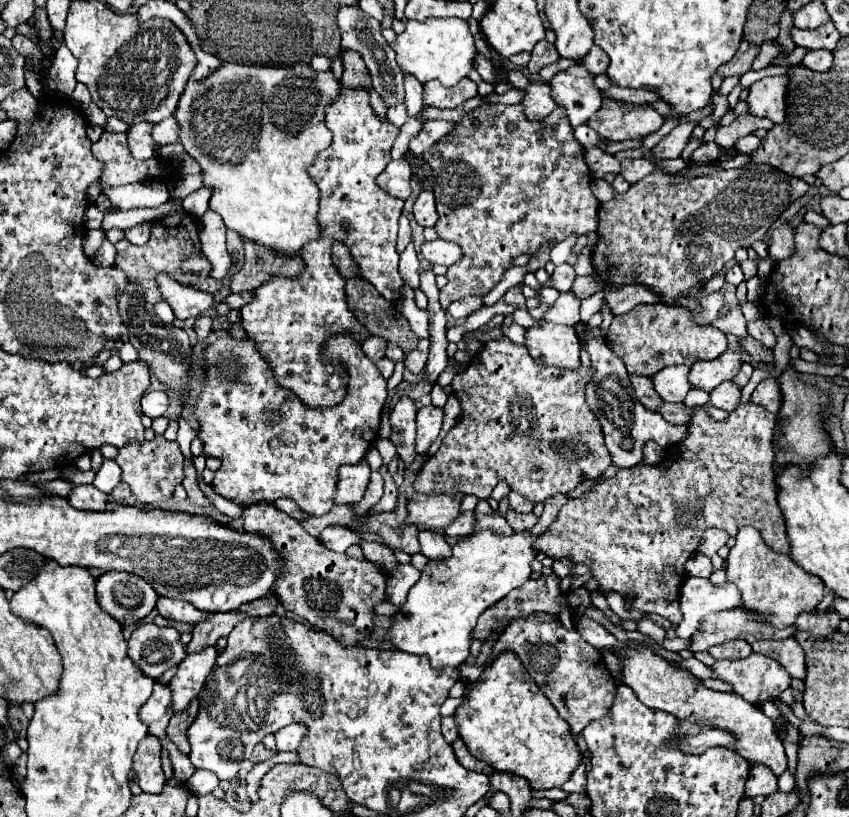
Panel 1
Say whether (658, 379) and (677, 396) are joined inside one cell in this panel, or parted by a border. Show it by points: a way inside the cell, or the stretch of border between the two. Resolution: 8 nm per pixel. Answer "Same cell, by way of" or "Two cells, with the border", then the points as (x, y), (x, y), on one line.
Same cell, by way of (677, 392)

